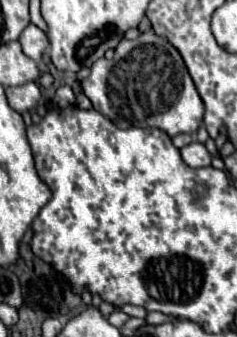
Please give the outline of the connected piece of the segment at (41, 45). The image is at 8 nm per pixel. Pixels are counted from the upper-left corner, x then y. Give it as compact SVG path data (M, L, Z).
M29 24L29 26L23 30L19 42L21 42L23 52L25 52L29 58L33 58L35 62L39 62L41 56L45 54L45 50L49 48L49 40L47 40L45 32L43 32L41 28L37 28L35 24Z

